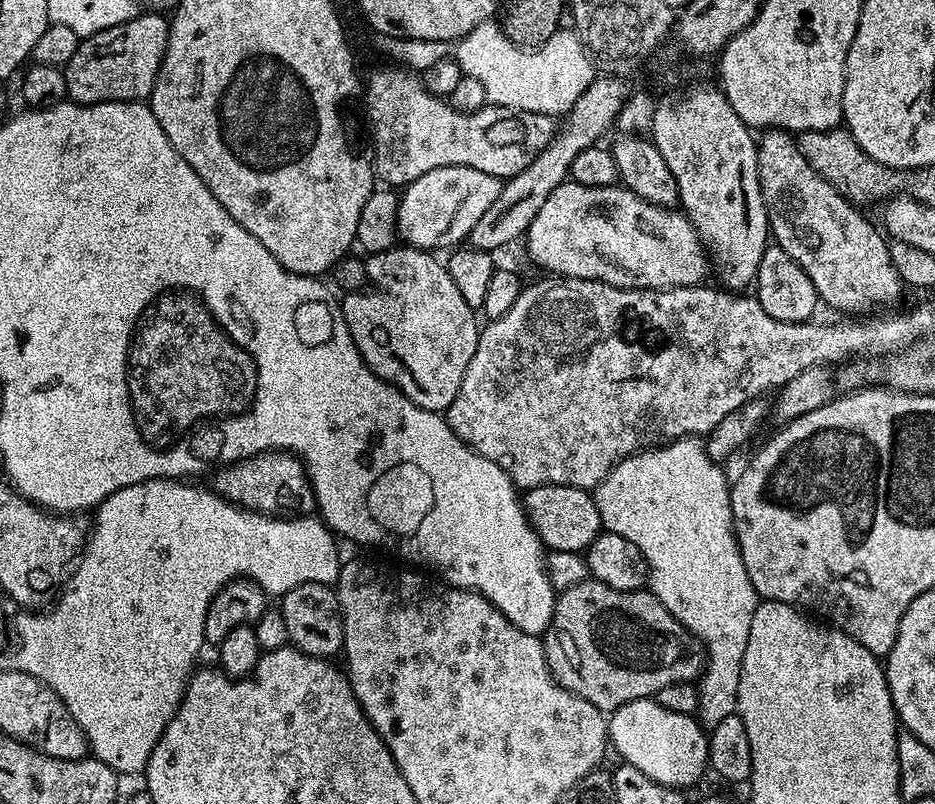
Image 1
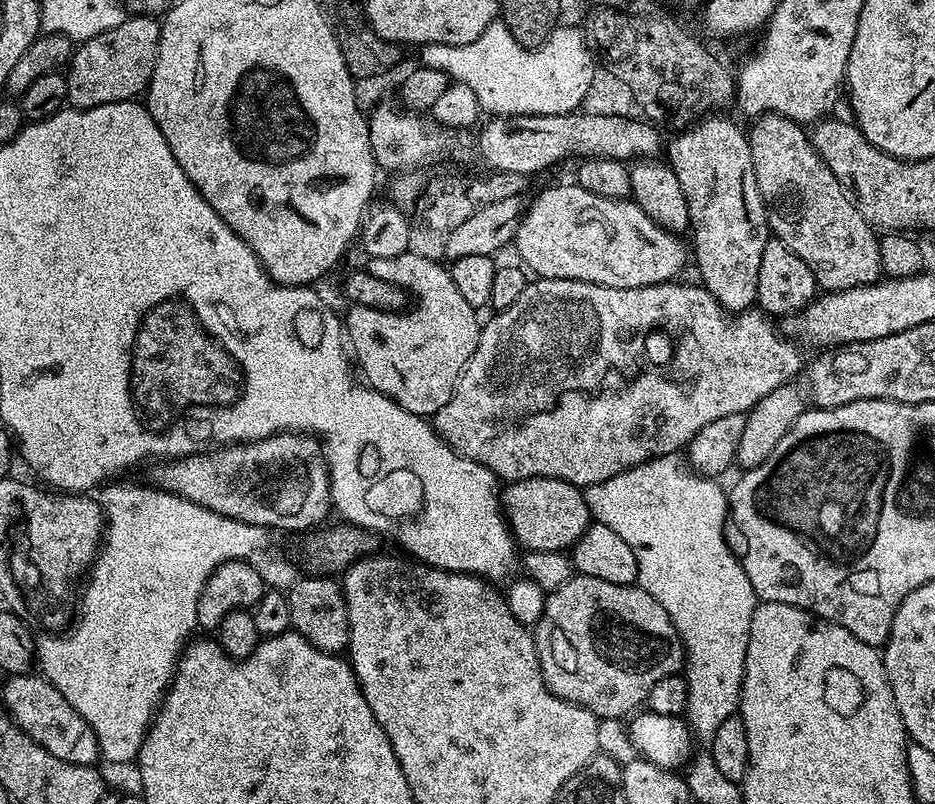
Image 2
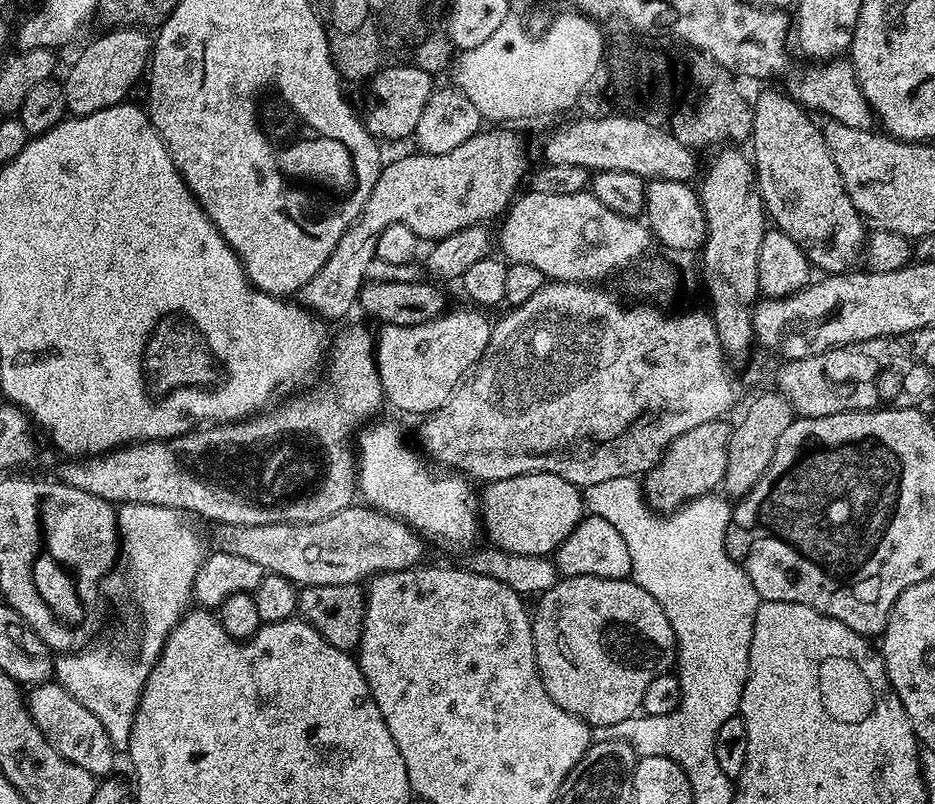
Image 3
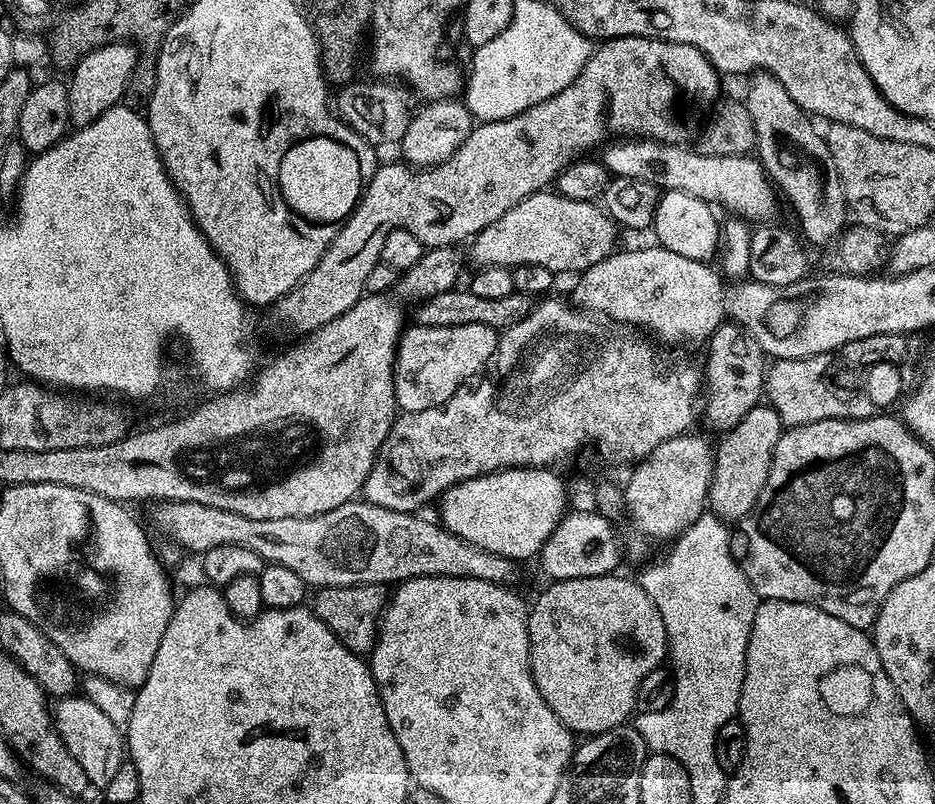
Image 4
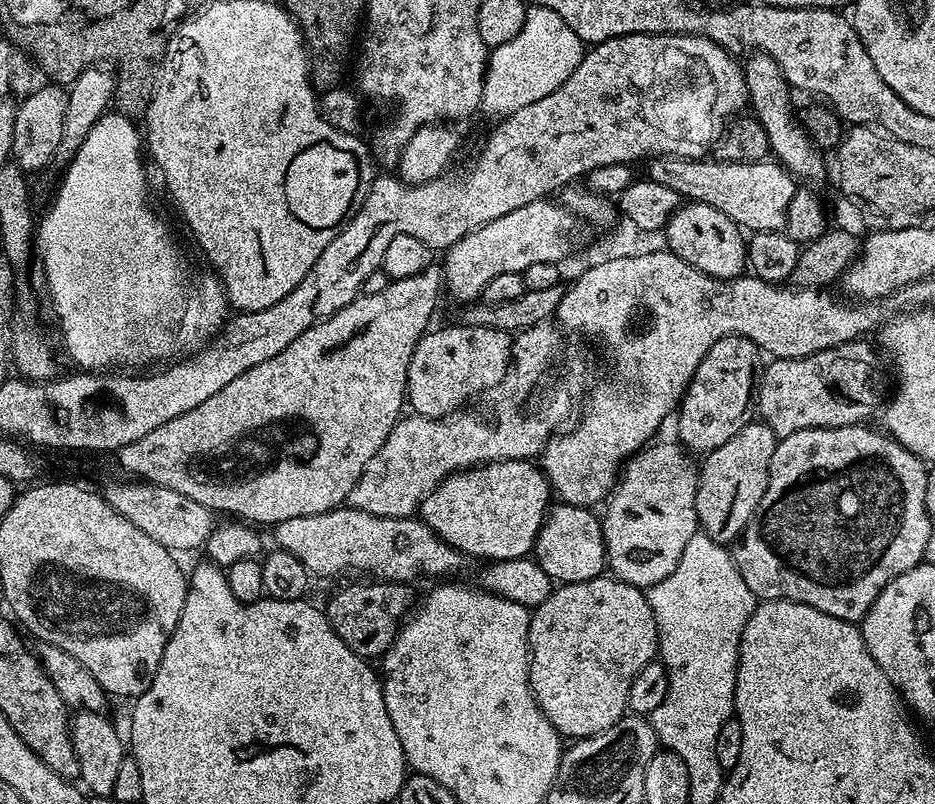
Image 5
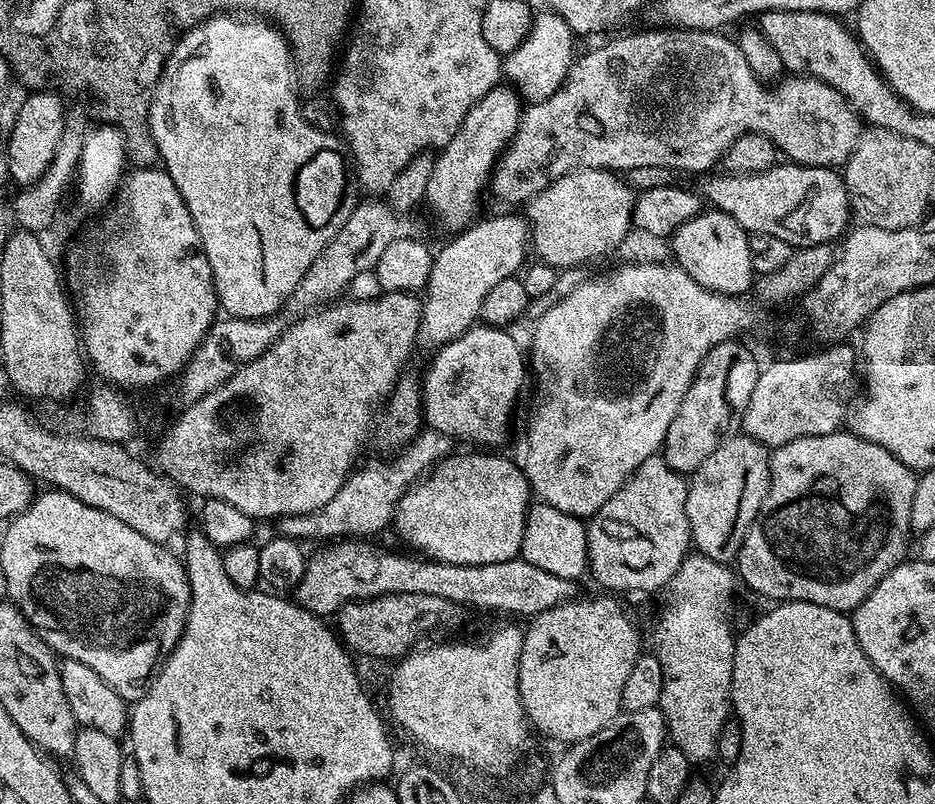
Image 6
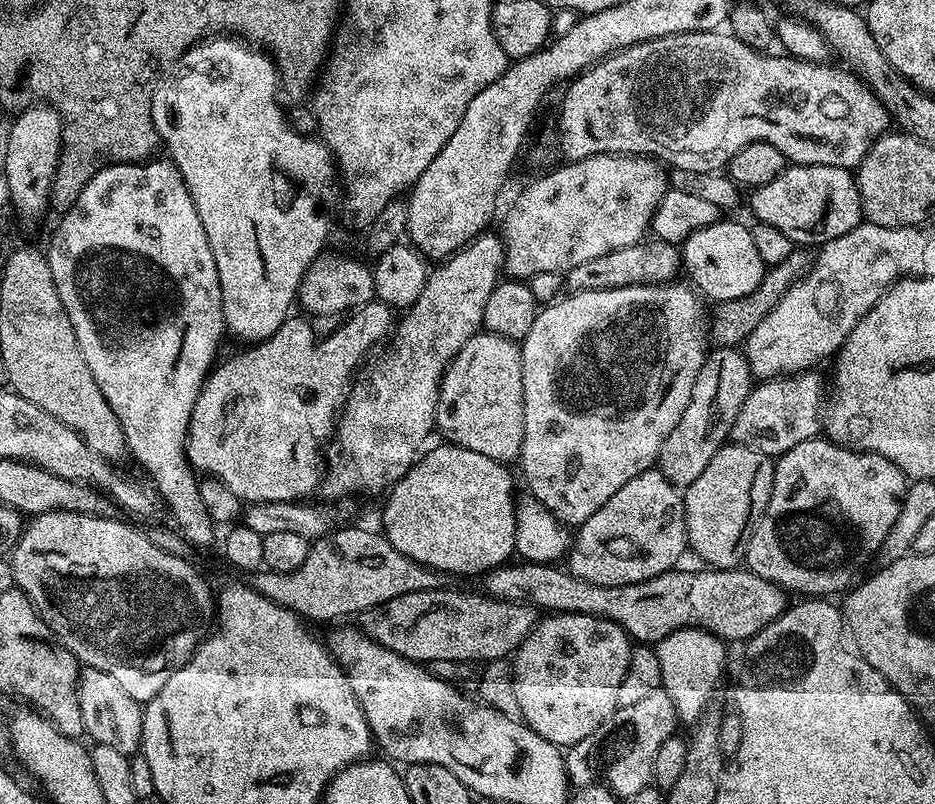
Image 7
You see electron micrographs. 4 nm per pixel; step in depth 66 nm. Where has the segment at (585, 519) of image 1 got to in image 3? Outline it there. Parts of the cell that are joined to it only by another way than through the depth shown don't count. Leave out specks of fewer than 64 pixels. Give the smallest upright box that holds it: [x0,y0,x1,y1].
[478,474,586,557]

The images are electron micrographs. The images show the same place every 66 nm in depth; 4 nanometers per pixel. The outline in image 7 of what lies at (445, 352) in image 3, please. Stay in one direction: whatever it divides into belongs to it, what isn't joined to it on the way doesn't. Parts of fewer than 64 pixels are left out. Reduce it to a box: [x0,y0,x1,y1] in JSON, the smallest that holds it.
[435,330,524,466]

